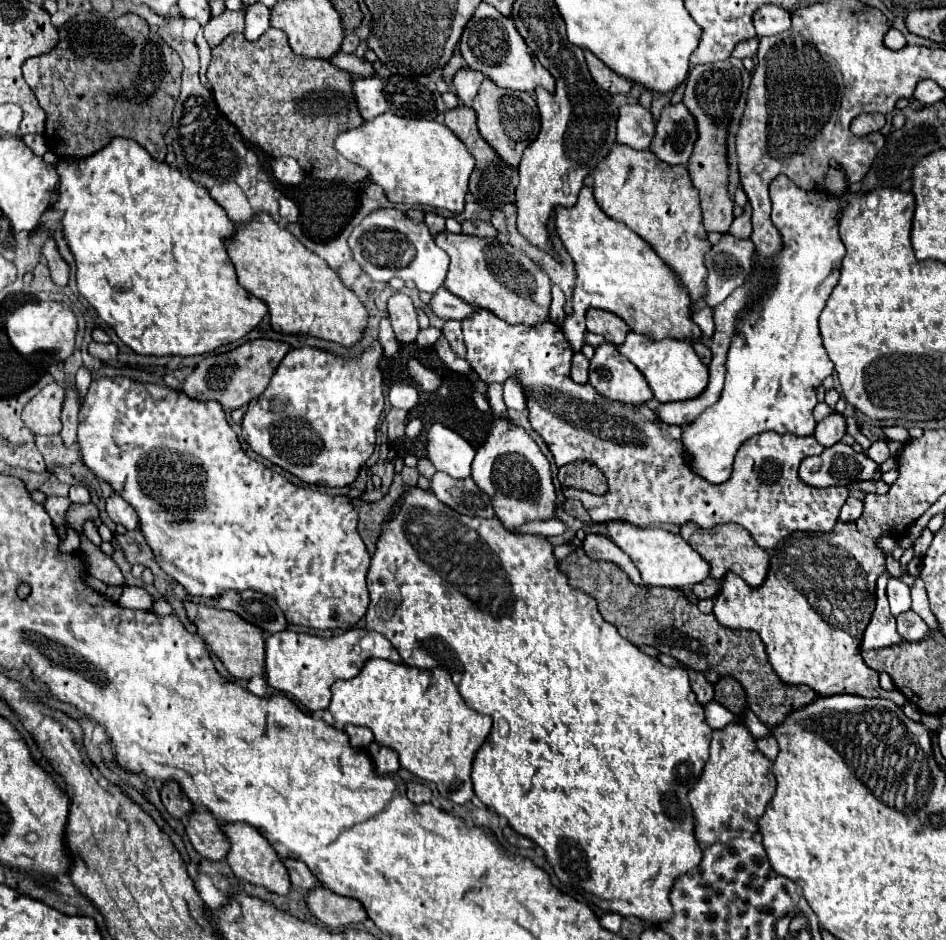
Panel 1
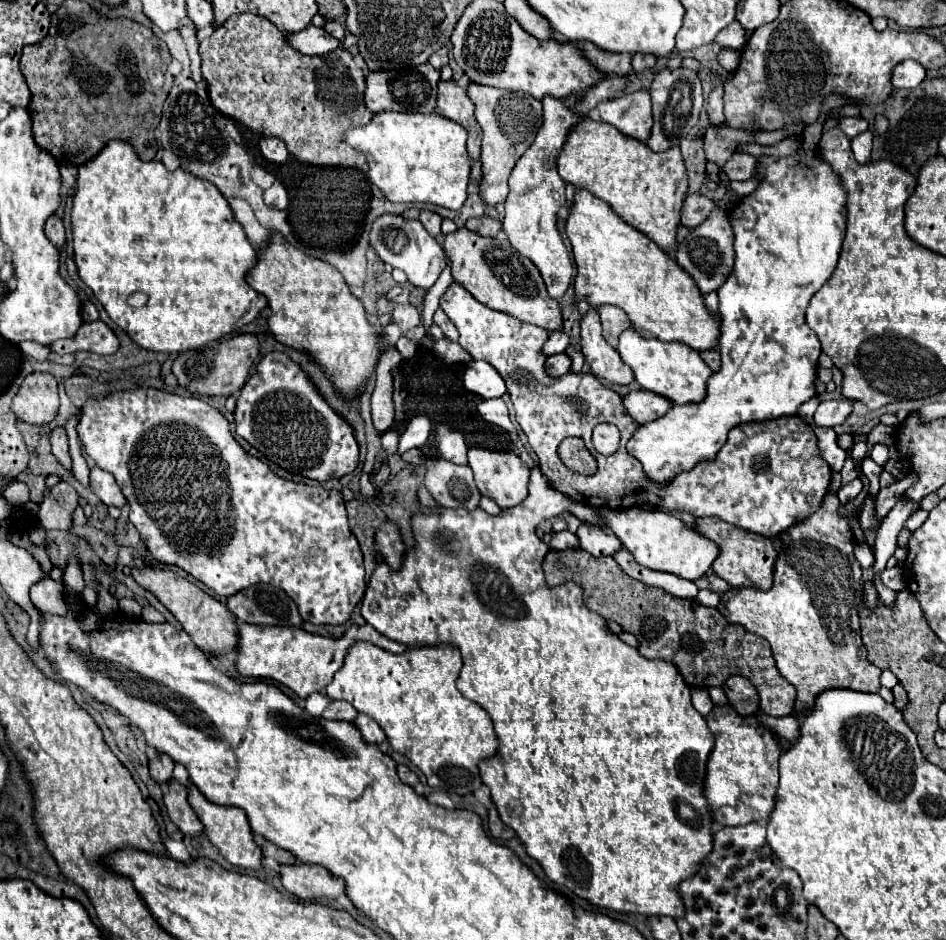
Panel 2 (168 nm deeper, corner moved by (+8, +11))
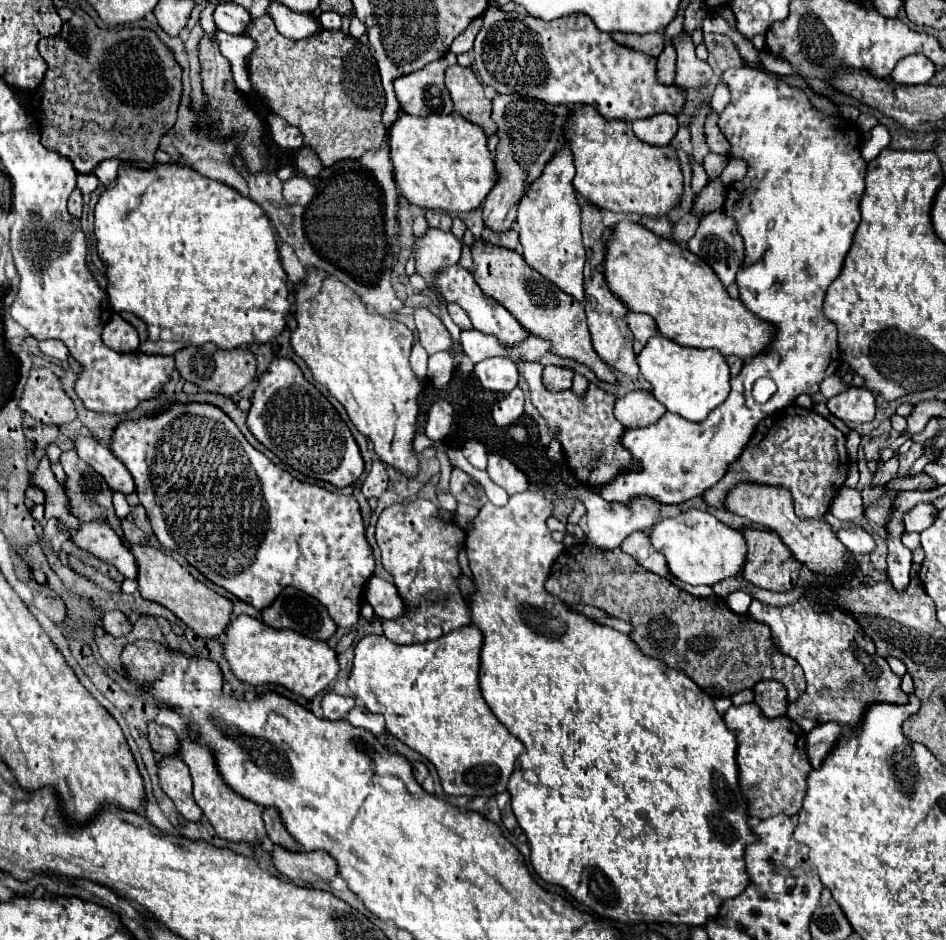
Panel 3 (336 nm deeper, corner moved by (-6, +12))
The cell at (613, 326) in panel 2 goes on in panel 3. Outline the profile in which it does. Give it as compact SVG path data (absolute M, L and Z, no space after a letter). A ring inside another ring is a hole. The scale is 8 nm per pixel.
M630 312L628 322L630 322L630 330L634 334L634 350L636 350L636 354L640 354L640 350L646 346L646 342L654 334L658 334L656 322L648 314L638 314L638 312Z

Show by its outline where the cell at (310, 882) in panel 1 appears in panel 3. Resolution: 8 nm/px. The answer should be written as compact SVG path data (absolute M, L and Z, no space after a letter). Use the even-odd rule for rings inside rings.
M268 806L264 808L264 822L266 822L266 832L268 832L268 838L274 842L274 844L280 844L284 848L290 848L290 850L298 850L298 844L296 840L288 834L278 810L274 806Z

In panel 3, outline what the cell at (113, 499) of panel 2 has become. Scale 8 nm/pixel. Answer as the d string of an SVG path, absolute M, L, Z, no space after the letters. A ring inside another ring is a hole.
M78 434L74 438L74 448L78 450L80 460L84 460L86 464L90 464L96 472L100 472L106 482L110 484L112 490L122 492L122 494L130 494L134 492L134 480L132 474L128 472L128 468L112 454L112 450L104 444L100 444L96 438L92 436L82 436Z

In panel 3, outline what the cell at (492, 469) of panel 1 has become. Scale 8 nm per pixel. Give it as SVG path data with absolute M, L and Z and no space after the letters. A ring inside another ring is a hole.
M490 454L488 456L488 468L486 472L490 474L492 482L500 488L504 488L510 496L524 492L528 488L528 478L504 456L500 454Z

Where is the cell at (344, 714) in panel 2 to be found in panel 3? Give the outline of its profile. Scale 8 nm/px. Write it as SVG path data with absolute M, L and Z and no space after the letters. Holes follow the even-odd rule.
M328 692L322 700L322 712L324 712L324 718L326 720L342 720L348 710L354 706L354 698L350 696L340 696L340 694L334 694L334 692Z

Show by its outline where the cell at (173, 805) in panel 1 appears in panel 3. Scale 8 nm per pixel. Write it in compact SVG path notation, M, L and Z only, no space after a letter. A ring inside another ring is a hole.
M148 722L148 740L156 754L176 754L178 752L178 736L172 728L160 726L156 722Z

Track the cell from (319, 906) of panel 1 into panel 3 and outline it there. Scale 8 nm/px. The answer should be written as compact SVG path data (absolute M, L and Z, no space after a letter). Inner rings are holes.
M274 846L272 862L280 874L300 884L314 884L320 880L328 882L338 874L334 858L326 852L292 852L284 846Z

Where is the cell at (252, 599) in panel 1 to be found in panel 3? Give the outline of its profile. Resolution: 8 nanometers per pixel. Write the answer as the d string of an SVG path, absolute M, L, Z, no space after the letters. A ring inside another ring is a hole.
M286 588L270 608L262 612L264 624L276 630L294 630L312 640L326 642L338 630L326 608L310 594Z

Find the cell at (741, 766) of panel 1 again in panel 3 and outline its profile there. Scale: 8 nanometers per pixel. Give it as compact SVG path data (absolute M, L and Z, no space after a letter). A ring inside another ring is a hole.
M756 702L730 706L724 722L736 732L740 786L750 802L750 816L766 820L776 814L798 814L806 796L806 778L812 772L806 756L806 732L790 718L766 718Z

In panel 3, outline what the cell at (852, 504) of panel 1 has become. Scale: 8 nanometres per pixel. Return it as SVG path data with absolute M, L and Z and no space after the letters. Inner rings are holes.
M894 456L894 458L890 458L888 462L880 464L878 472L874 474L874 484L878 484L878 486L886 486L886 484L896 476L896 470L898 470L898 458Z

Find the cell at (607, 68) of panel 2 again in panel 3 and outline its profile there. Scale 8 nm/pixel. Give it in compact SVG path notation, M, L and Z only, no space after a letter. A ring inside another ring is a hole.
M612 32L612 38L624 46L630 46L634 50L642 50L650 56L660 56L664 50L664 34L626 34L626 32Z

